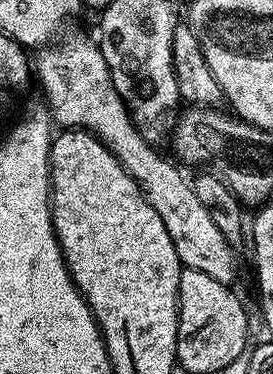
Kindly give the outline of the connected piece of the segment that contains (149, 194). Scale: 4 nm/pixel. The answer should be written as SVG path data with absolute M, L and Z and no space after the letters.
M73 35L70 39L64 39L62 38L56 45L40 48L36 52L37 59L35 55L35 79L36 82L37 79L41 82L41 87L45 90L46 101L44 100L44 102L47 104L47 110L54 124L61 129L89 131L105 144L105 148L120 161L123 169L127 169L130 177L140 185L141 192L147 197L151 209L155 209L155 213L159 213L159 217L163 217L163 225L167 225L167 233L171 233L175 253L179 253L184 266L199 269L199 273L207 273L210 277L215 277L215 281L223 281L230 285L236 284L238 252L233 244L227 241L227 237L223 237L223 233L219 233L219 225L215 225L215 221L211 221L211 213L207 213L203 201L199 201L199 197L195 197L195 189L190 176L185 176L180 171L182 168L176 162L168 163L157 152L160 150L154 144L148 143L137 132L137 127L133 124L129 111L125 108L125 102L121 100L115 89L115 81L111 81L109 66L107 61L103 61L100 46L94 40L92 43L85 35Z

